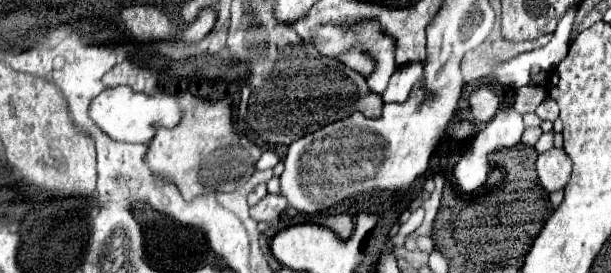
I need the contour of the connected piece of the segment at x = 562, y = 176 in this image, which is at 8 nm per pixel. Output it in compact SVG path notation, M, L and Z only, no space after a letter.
M552 148L548 152L542 152L536 160L536 170L538 170L538 178L540 184L548 190L548 192L556 192L562 190L568 180L570 180L570 158L564 150L560 148Z

